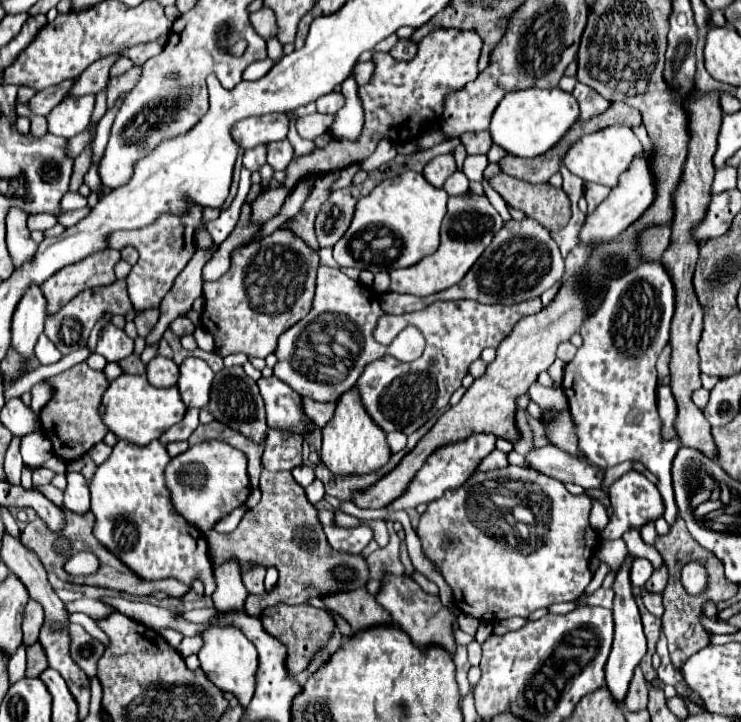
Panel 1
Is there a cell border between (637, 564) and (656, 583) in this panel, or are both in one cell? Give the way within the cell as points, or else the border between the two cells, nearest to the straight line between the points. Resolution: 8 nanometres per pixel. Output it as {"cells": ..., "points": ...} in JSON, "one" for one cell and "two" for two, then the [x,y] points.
{"cells":"two","points":[[643,588],[643,586],[648,582],[648,579],[650,579],[650,577],[652,576],[652,573],[655,571]]}

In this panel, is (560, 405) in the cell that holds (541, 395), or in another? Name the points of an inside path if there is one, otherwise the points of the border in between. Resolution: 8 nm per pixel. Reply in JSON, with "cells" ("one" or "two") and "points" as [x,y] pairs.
{"cells":"one","points":[[551,397]]}

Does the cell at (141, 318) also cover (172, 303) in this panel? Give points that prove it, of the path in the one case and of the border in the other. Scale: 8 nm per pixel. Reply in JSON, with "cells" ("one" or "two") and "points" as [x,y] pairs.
{"cells":"two","points":[[145,338],[150,334],[150,331],[152,331],[154,325],[156,325],[156,323],[158,322],[160,316],[159,308]]}

